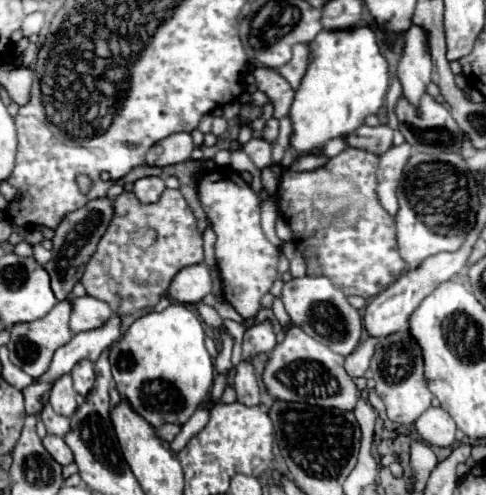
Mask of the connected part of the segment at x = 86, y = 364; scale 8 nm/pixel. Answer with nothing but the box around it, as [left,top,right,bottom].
[70,360,94,396]

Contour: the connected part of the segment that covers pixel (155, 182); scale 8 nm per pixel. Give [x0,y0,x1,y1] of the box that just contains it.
[134,176,166,204]

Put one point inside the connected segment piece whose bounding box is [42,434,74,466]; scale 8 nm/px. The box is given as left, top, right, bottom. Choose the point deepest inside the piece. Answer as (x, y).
(56, 446)

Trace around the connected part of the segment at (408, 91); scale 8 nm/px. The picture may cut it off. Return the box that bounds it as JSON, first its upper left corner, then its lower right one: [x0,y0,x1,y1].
[396,26,432,106]

